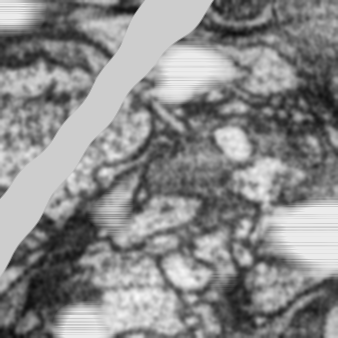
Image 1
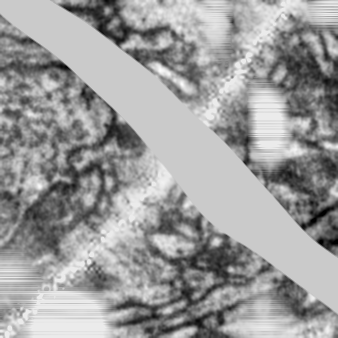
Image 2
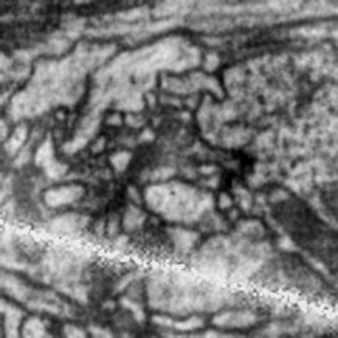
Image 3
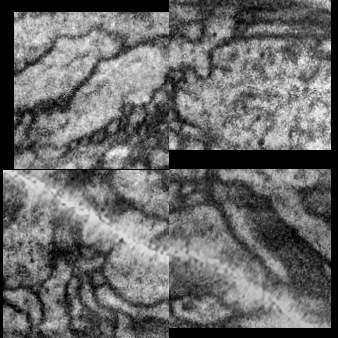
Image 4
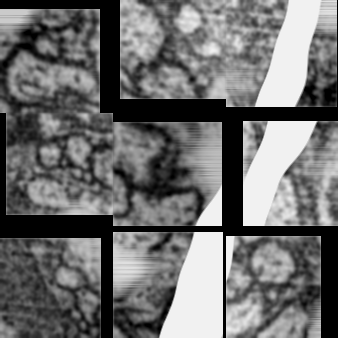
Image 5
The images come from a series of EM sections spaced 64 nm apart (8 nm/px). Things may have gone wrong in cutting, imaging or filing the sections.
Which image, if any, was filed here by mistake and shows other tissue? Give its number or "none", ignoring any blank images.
5

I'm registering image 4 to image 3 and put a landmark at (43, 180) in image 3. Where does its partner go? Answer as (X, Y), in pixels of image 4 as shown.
(39, 156)

